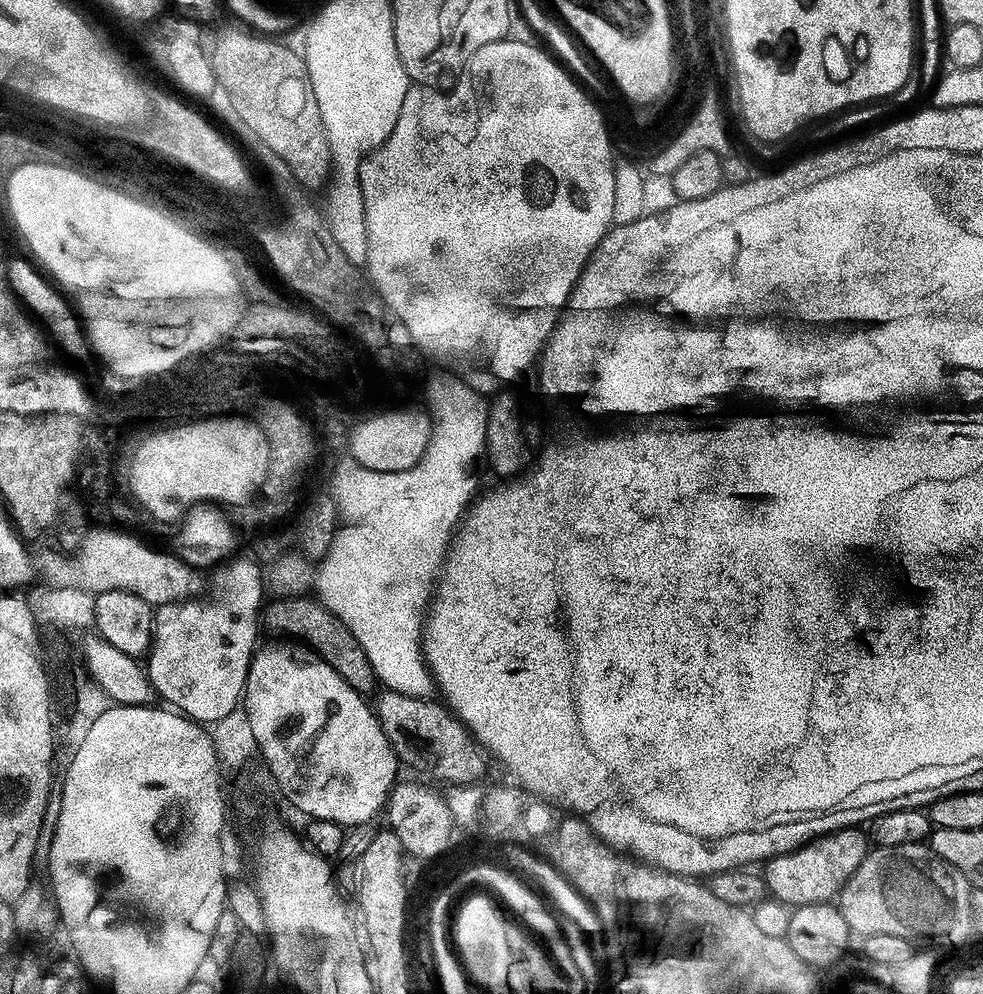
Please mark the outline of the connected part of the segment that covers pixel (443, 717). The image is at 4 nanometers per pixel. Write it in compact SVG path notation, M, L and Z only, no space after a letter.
M387 690L377 691L375 696L374 711L380 719L380 729L390 737L401 761L409 760L416 768L429 768L453 785L471 785L476 780L475 776L484 768L485 753L443 703Z

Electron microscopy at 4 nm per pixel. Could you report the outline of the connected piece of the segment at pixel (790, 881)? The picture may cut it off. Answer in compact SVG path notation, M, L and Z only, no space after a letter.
M859 827L842 828L801 845L794 852L776 856L763 865L762 875L773 901L799 906L828 904L844 891L851 876L857 875L870 851L870 836Z

